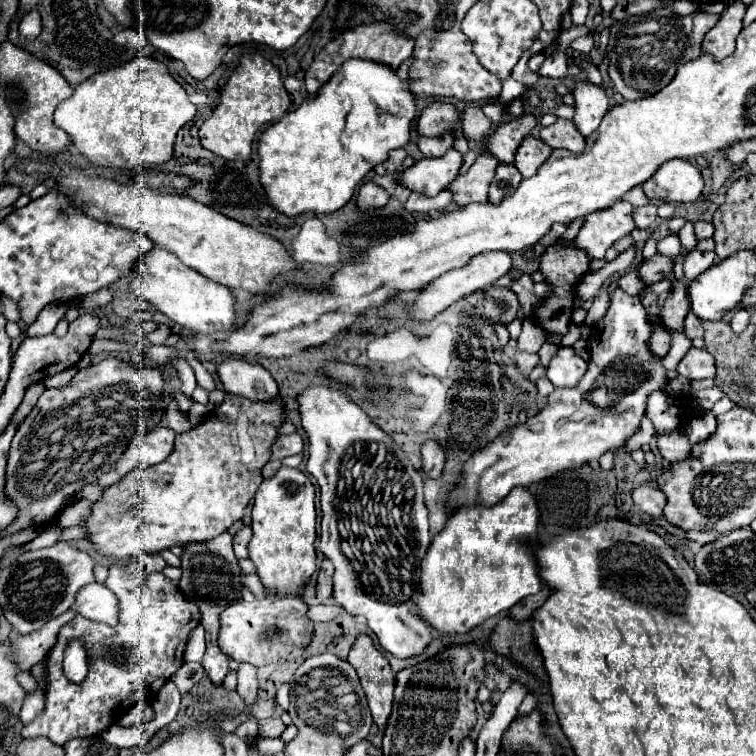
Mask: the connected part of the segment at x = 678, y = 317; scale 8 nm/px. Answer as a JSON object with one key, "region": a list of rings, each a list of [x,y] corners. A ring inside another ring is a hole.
{"region":[[[673,278],[673,288],[661,308],[661,324],[669,332],[683,332],[683,320],[689,314],[691,304],[687,296],[687,286]]]}

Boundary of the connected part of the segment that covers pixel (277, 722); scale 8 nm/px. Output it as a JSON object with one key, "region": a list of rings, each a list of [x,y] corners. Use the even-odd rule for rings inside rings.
{"region":[[[265,718],[265,720],[259,720],[259,736],[279,738],[283,730],[285,730],[285,724],[283,724],[281,718]]]}

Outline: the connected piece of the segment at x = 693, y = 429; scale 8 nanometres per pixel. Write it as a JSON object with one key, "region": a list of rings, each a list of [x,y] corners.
{"region":[[[703,414],[701,418],[691,418],[691,420],[687,420],[687,424],[691,424],[691,426],[685,428],[687,434],[689,434],[691,444],[699,444],[699,442],[707,440],[707,438],[713,434],[713,430],[715,430],[715,426],[717,426],[717,420],[715,420],[713,414]]]}

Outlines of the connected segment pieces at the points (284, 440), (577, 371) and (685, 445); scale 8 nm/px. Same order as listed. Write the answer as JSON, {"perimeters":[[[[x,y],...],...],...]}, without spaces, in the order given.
{"perimeters":[[[[293,432],[293,434],[287,434],[287,436],[279,436],[271,448],[271,460],[283,460],[287,456],[293,456],[293,454],[301,454],[303,452],[303,438]]],[[[561,348],[553,356],[553,360],[547,368],[547,378],[557,388],[561,388],[561,386],[573,388],[583,378],[585,370],[587,370],[587,362],[573,348]]],[[[675,428],[671,432],[661,432],[657,436],[657,446],[659,446],[661,456],[665,456],[665,460],[669,460],[669,462],[685,460],[691,450],[689,440],[685,440],[685,436],[681,436],[681,428]]]]}

